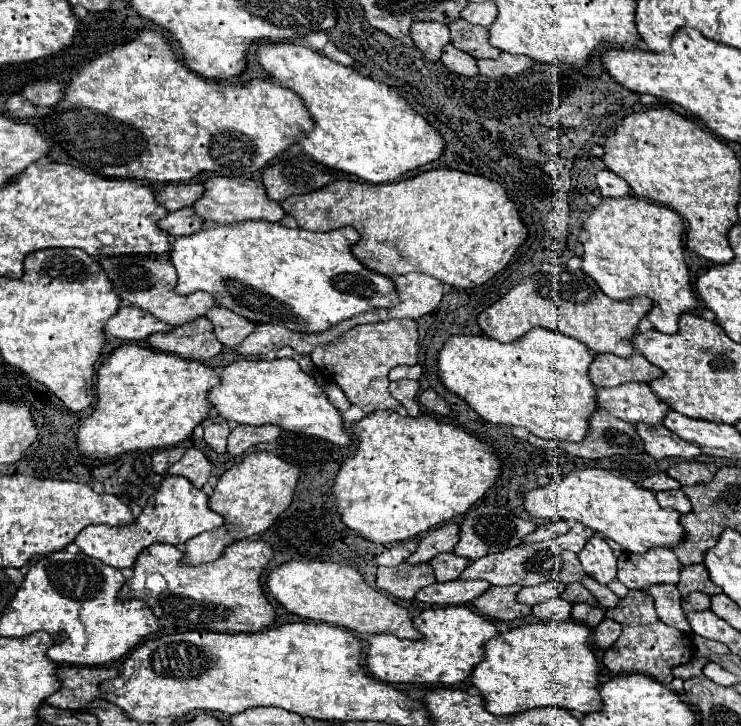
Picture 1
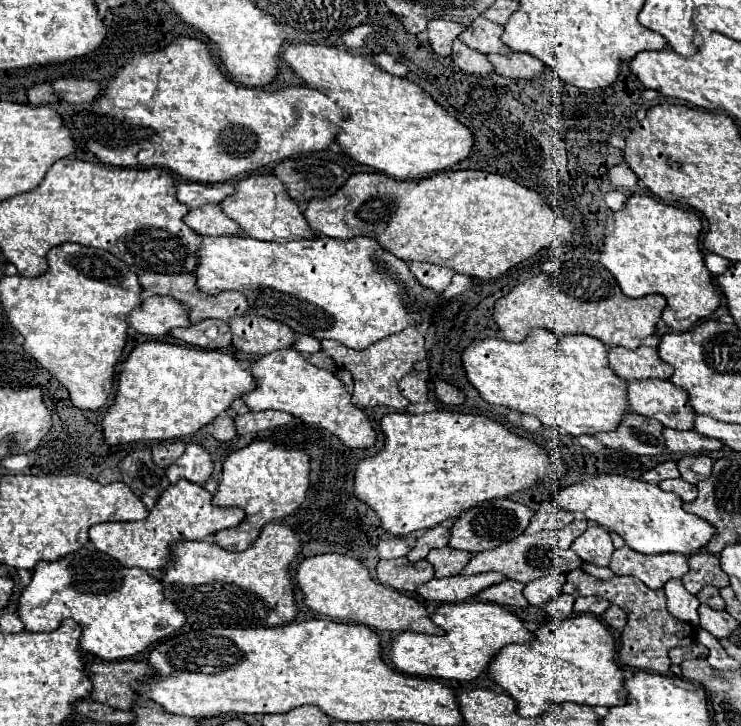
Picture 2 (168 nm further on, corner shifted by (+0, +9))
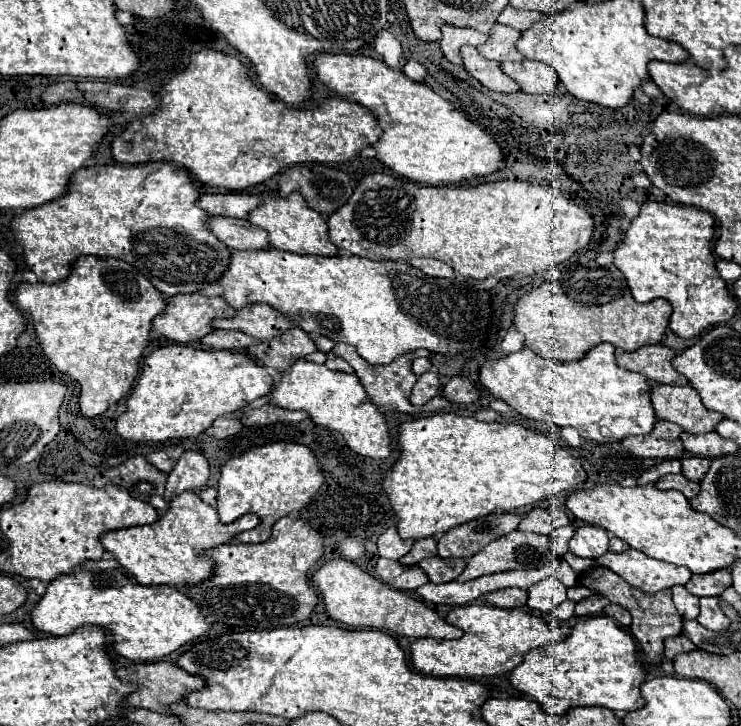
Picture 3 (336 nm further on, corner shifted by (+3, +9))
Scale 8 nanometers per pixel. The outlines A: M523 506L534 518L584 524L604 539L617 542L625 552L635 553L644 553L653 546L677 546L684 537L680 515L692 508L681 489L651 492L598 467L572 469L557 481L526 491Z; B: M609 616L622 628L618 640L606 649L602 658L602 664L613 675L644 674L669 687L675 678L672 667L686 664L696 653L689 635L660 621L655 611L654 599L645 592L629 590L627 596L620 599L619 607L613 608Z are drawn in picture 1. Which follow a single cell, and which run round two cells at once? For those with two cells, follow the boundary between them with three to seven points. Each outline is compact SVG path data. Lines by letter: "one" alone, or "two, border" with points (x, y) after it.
A: two, border (655, 493), (655, 500), (659, 505), (671, 507), (681, 514)
B: one

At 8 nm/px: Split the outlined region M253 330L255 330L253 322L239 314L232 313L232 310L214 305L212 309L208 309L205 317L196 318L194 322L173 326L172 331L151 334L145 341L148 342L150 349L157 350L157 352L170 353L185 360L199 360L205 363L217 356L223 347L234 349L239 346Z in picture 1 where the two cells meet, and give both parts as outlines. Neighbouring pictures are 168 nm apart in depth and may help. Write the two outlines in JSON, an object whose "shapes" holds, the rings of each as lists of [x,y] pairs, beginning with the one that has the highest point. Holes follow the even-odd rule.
{"shapes":[[[[219,305],[208,309],[205,317],[211,322],[214,334],[223,347],[234,349],[255,330],[253,322]]],[[[206,317],[173,326],[172,331],[151,334],[145,341],[150,349],[157,352],[203,363],[210,361],[223,350],[223,345],[217,340],[212,324]]]]}

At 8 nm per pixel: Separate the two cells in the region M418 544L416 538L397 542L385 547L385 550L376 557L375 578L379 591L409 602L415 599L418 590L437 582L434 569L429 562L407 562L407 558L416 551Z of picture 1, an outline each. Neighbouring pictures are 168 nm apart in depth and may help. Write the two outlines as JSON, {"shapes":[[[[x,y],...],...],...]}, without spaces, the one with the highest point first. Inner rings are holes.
{"shapes":[[[[415,538],[385,547],[385,550],[376,557],[377,565],[386,567],[399,566],[401,562],[407,561],[407,558],[416,551],[418,544],[419,541]]],[[[404,561],[395,567],[377,565],[375,578],[379,591],[408,602],[415,599],[418,590],[437,582],[429,562],[412,564]]]]}

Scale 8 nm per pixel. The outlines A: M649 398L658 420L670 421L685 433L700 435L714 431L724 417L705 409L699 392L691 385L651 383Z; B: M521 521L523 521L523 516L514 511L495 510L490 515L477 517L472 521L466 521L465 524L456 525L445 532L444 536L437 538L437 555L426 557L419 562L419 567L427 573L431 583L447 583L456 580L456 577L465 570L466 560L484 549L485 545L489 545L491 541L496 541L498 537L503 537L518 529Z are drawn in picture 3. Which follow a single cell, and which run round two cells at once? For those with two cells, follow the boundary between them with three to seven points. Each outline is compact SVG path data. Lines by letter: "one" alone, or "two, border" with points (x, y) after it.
A: one
B: two, border (437, 555), (444, 557), (460, 556), (465, 560)

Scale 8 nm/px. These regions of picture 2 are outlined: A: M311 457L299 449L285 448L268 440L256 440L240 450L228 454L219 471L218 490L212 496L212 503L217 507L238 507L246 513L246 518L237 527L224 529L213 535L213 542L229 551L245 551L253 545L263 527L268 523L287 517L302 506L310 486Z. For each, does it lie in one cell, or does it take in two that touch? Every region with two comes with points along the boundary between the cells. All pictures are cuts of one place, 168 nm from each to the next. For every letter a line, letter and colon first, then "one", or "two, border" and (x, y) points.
A: one

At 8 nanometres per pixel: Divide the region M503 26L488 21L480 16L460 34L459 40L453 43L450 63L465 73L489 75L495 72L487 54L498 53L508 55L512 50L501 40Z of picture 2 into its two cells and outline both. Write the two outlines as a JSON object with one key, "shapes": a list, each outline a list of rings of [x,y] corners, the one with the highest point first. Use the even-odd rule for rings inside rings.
{"shapes":[[[[480,16],[470,26],[465,26],[465,30],[459,36],[459,41],[478,53],[508,55],[512,53],[512,50],[502,43],[503,33],[502,25]]],[[[455,40],[455,43],[453,43],[453,52],[449,61],[453,66],[457,66],[457,68],[469,74],[485,76],[495,72],[487,54],[478,53],[459,40]]]]}

